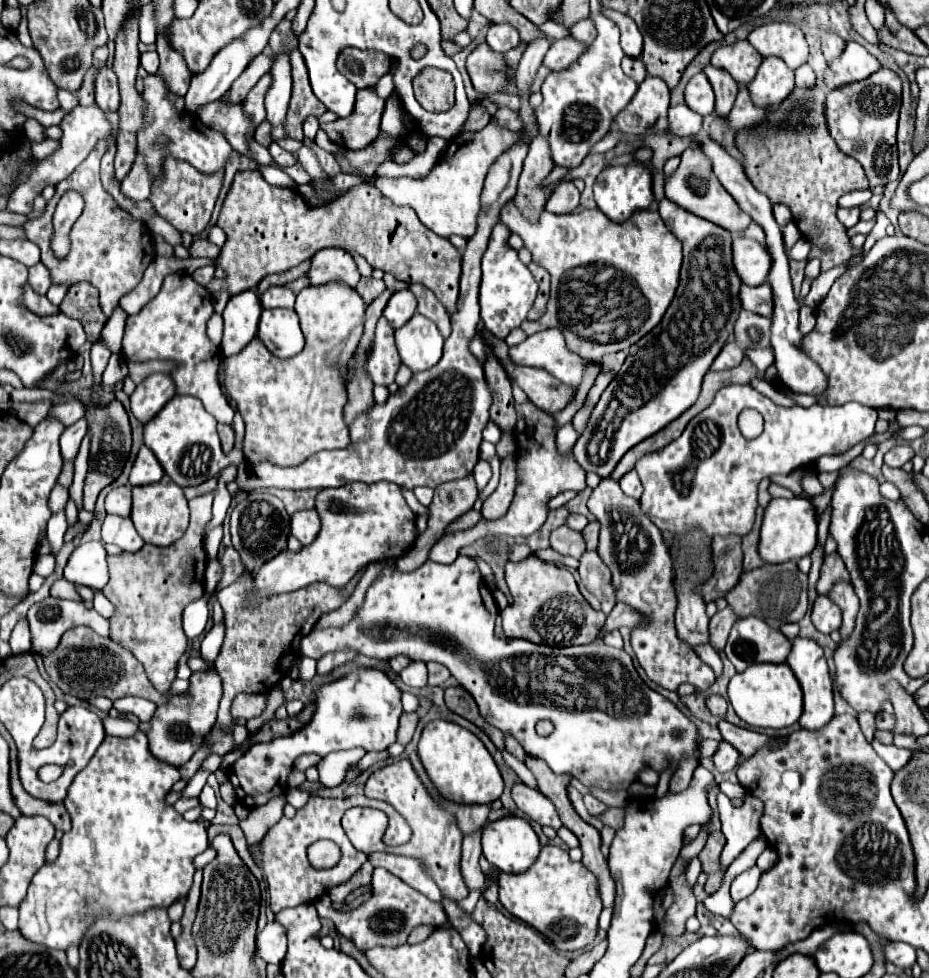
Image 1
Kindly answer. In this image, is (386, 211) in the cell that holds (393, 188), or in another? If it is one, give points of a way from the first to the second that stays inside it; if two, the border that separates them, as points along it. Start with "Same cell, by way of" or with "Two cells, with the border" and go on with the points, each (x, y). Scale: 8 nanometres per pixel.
Two cells, with the border (370, 182), (372, 186), (377, 187), (395, 205), (407, 206), (413, 209), (419, 216), (421, 223)

